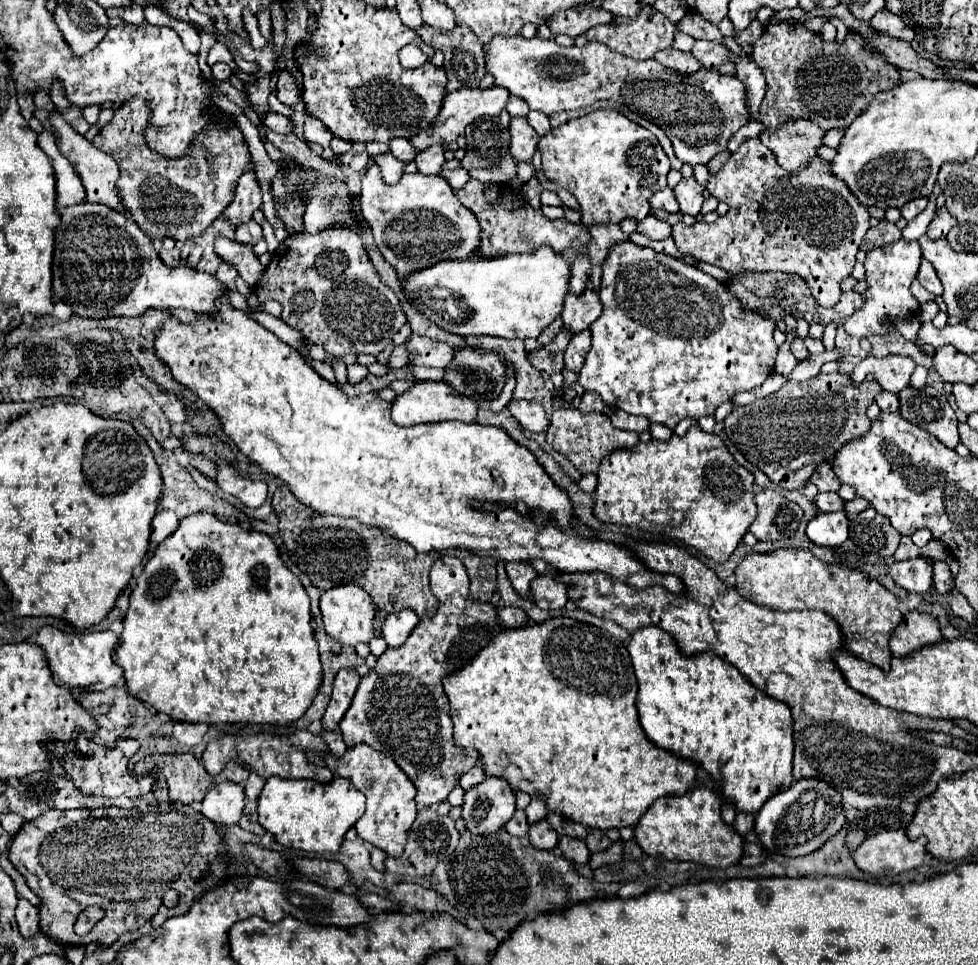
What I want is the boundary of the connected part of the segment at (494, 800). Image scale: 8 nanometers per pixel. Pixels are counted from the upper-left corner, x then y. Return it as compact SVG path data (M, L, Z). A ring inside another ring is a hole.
M486 776L464 794L462 818L474 834L494 834L516 810L516 796L504 778Z

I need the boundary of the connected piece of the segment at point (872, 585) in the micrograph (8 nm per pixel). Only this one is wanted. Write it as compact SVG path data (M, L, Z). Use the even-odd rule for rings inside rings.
M778 548L766 554L754 552L736 566L734 576L734 588L740 592L740 596L746 596L758 606L772 610L822 610L830 614L840 626L844 648L850 654L882 668L884 672L890 668L892 656L910 654L920 646L934 644L942 638L938 620L934 616L914 610L906 612L902 618L898 610L898 598L878 580L858 570L820 562L806 548Z

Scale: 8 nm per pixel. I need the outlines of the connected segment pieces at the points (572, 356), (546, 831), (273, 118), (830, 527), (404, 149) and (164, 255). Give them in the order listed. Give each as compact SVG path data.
M582 330L580 334L574 334L564 354L564 366L572 372L580 372L588 350L590 350L590 330Z
M542 818L540 822L536 822L536 824L530 826L528 840L538 850L554 850L554 846L558 844L558 834L556 834L556 830L552 830L552 826L548 824L548 820Z
M270 112L270 114L264 118L264 124L266 124L266 128L272 130L272 132L290 132L290 128L292 128L290 120L288 120L286 116L282 116L282 114L276 114L276 112Z
M818 512L808 522L806 534L816 546L836 548L848 538L848 518L844 512Z
M394 138L394 140L390 140L388 146L390 146L390 152L396 158L402 158L402 160L407 162L413 161L417 155L416 150L414 150L414 147L408 139Z
M162 248L162 250L160 250L160 258L162 258L162 262L164 262L166 266L176 268L176 266L180 264L180 250L178 250L178 248L172 248L172 250Z

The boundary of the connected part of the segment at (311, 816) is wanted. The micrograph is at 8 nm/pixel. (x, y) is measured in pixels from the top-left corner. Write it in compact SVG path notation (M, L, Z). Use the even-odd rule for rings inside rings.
M272 776L266 780L258 798L258 824L270 832L282 846L304 852L336 852L342 846L344 834L364 814L366 796L348 780L334 778L330 784L312 780L284 780Z

